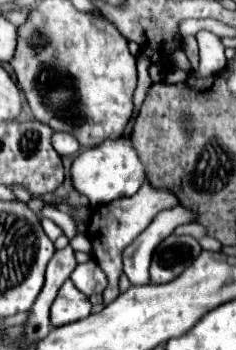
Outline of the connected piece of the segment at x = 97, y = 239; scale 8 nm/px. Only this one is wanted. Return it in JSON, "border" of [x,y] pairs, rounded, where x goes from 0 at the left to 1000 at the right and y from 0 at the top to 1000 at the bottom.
{"border":[[[614,517],[597,529],[597,546],[581,546],[581,557],[564,557],[547,569],[496,569],[479,580],[445,580],[436,591],[411,586],[386,597],[386,620],[377,620],[377,643],[369,643],[369,683],[394,700],[403,746],[419,751],[419,763],[445,774],[445,786],[462,797],[462,814],[436,831],[436,866],[445,871],[462,871],[504,843],[496,797],[521,774],[521,746],[513,746],[521,711],[538,700],[555,700],[581,683],[581,671],[631,649],[631,637],[648,631],[648,620],[674,603],[725,597],[742,586],[750,586],[742,557],[716,557],[716,546],[665,546],[657,534],[631,534],[631,517]]]}

